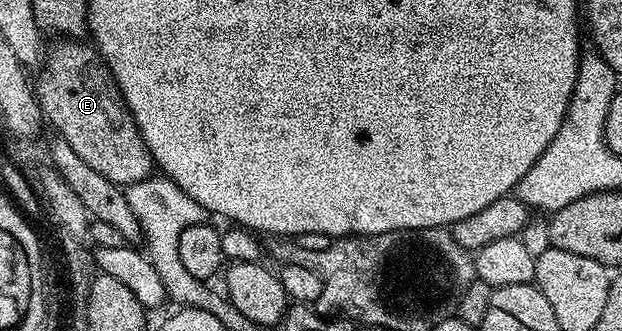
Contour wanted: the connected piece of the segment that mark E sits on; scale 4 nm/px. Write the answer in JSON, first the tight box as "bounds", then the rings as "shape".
{"bounds":[33,39,151,187],"shape":[[[75,39],[58,43],[51,54],[50,49],[46,54],[43,74],[33,85],[44,122],[50,128],[52,125],[62,141],[69,143],[93,171],[105,175],[114,185],[126,187],[151,177],[151,152],[145,147],[143,136],[98,49],[90,44],[79,45],[83,43]]]}

